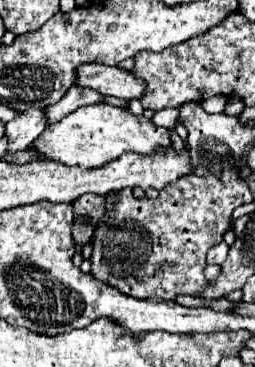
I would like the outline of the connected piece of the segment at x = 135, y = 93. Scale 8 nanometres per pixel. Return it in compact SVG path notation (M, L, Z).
M82 65L82 69L78 69L78 85L98 89L102 95L124 99L142 99L146 93L146 81L132 71L106 65Z

